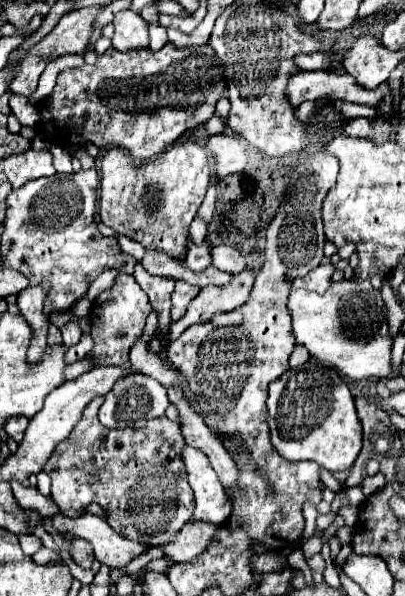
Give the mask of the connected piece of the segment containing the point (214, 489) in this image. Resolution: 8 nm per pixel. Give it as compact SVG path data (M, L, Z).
M184 447L184 463L196 497L194 517L198 521L222 525L232 513L232 501L228 499L224 487L220 487L208 457L194 447Z

